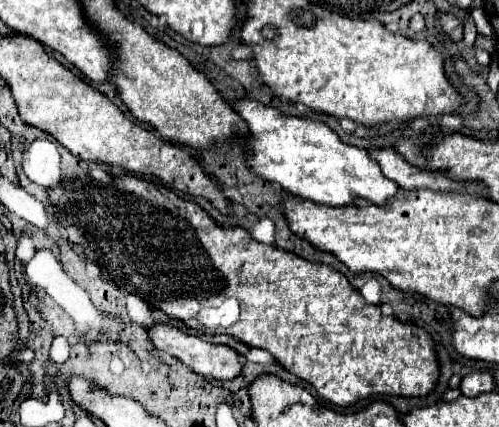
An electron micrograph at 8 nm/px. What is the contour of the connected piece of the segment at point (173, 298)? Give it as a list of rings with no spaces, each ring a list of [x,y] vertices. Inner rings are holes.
[[[123,175],[123,177],[111,177],[109,183],[93,183],[93,181],[81,181],[81,179],[65,179],[59,187],[51,189],[49,191],[49,199],[51,203],[59,209],[59,225],[61,229],[65,229],[67,233],[67,239],[71,243],[77,243],[79,247],[83,247],[83,253],[85,257],[89,257],[91,261],[95,261],[103,273],[107,275],[109,281],[113,281],[117,287],[125,289],[127,293],[133,293],[141,299],[145,299],[149,305],[153,305],[155,309],[161,309],[167,317],[171,319],[179,319],[183,321],[187,327],[199,327],[203,329],[205,333],[225,333],[225,335],[233,335],[235,339],[247,343],[247,345],[253,345],[253,347],[261,347],[261,349],[267,349],[289,373],[301,377],[303,381],[311,383],[317,393],[337,405],[337,407],[347,407],[347,405],[353,405],[355,401],[359,399],[367,399],[369,395],[379,395],[379,393],[387,393],[387,395],[403,395],[403,397],[423,397],[427,395],[435,383],[437,383],[437,377],[439,377],[439,365],[437,365],[437,359],[435,359],[435,349],[433,349],[433,339],[429,337],[427,331],[419,331],[417,325],[413,323],[401,323],[397,321],[395,317],[387,317],[381,313],[379,305],[369,305],[363,295],[351,287],[351,283],[341,275],[337,273],[333,267],[327,267],[327,265],[321,265],[321,263],[311,263],[311,261],[305,261],[289,251],[283,251],[283,249],[277,249],[273,245],[263,245],[255,239],[249,237],[249,233],[243,229],[243,227],[221,227],[217,225],[195,201],[187,201],[187,199],[181,199],[179,195],[175,195],[173,191],[169,191],[167,187],[163,185],[157,185],[153,181],[145,181],[145,179],[139,179],[139,177],[131,177],[131,175]],[[217,295],[229,295],[229,297],[235,297],[241,305],[241,317],[237,323],[233,323],[231,327],[215,327],[211,325],[211,317],[207,315],[207,311],[211,309],[211,301],[213,297]]]

